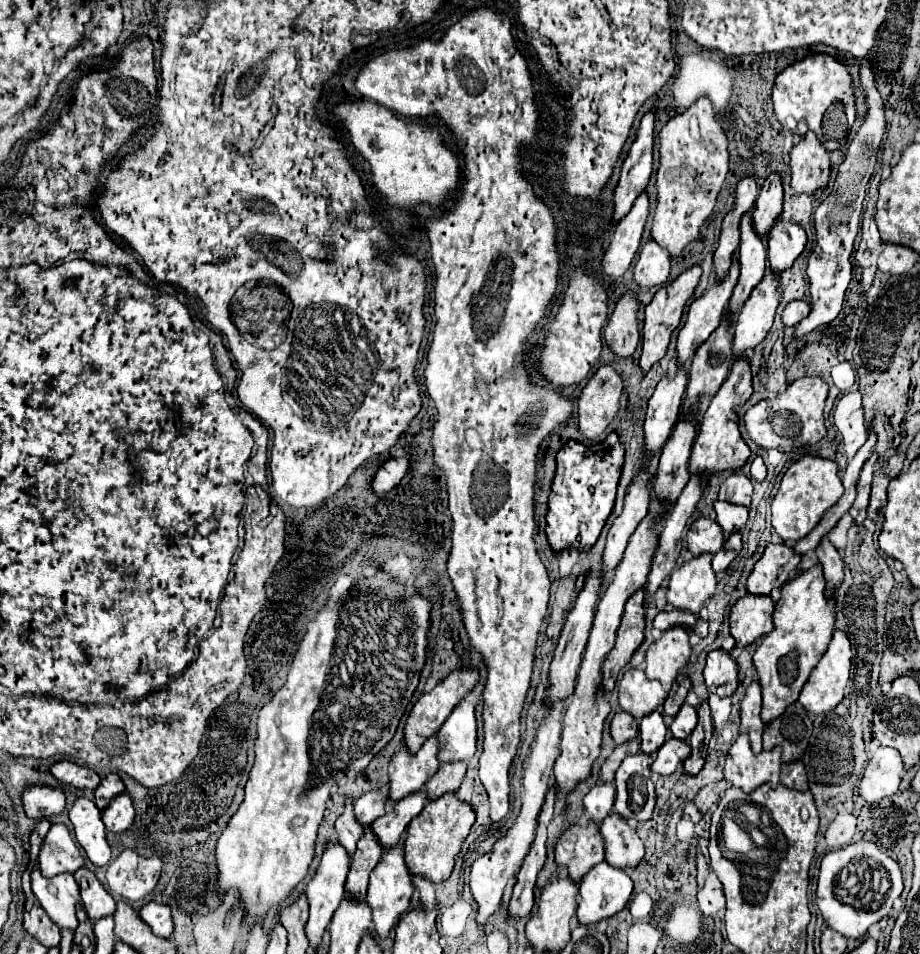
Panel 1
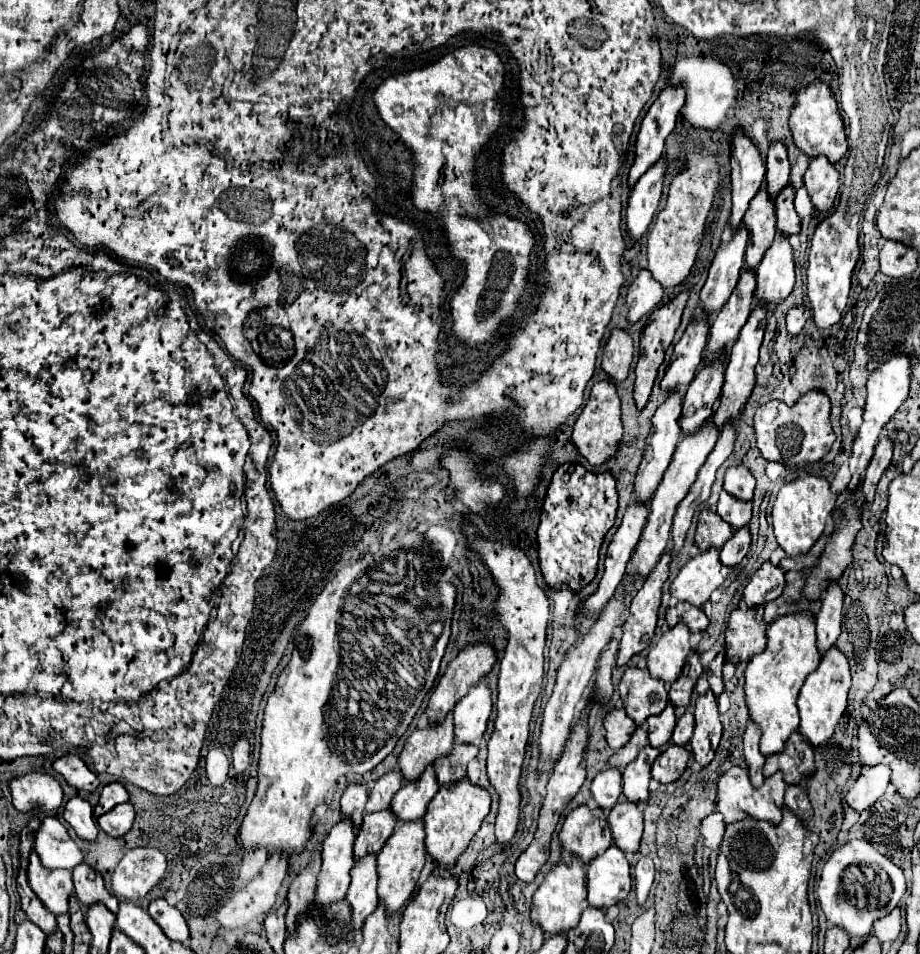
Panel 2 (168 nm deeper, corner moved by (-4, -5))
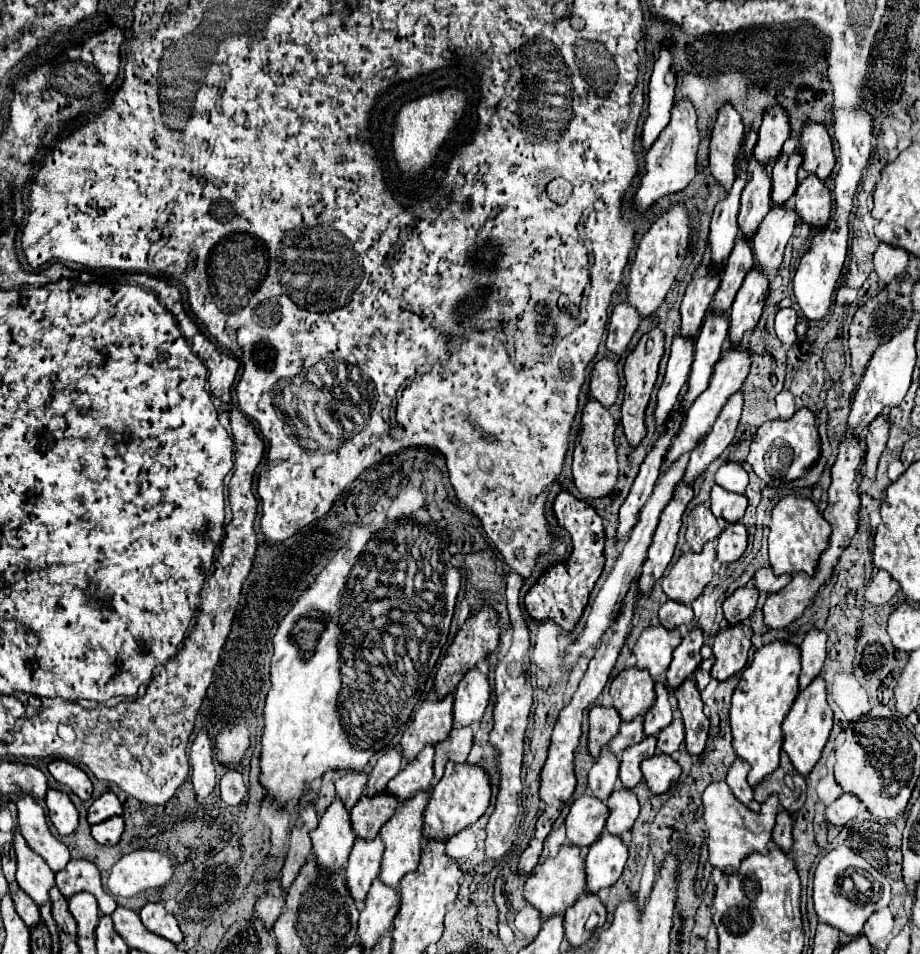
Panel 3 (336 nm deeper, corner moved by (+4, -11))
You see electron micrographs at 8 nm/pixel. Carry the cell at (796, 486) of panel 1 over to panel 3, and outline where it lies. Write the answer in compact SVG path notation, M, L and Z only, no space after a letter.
M798 495L782 497L772 509L772 523L768 533L770 565L776 571L776 575L796 573L796 571L814 573L814 565L820 553L828 545L828 535L830 535L830 523L822 519L822 513L818 511L812 499Z

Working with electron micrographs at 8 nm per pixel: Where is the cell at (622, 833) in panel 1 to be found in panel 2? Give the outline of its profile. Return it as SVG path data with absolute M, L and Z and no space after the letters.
M620 799L612 807L612 811L608 815L608 823L610 823L612 835L614 835L614 843L624 853L638 851L640 837L642 837L644 815L642 815L642 811L640 811L640 807L636 803Z

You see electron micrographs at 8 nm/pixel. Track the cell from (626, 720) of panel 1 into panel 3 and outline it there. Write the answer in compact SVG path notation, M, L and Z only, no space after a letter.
M592 707L588 717L590 717L588 749L592 757L598 757L602 747L606 747L618 733L622 719L614 707Z

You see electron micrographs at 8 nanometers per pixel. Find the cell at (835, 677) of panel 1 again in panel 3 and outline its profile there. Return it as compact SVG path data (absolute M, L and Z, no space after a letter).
M818 675L806 689L798 693L796 701L792 703L792 709L788 711L782 723L782 731L784 731L782 749L790 755L792 765L796 767L796 771L800 771L800 775L808 775L812 767L816 765L816 761L820 759L820 753L828 741L830 729L832 729L832 709L826 701L826 681L822 675Z

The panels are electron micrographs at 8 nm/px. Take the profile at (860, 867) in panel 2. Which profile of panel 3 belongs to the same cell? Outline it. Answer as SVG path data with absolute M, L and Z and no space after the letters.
M838 845L828 855L824 855L814 873L814 909L822 923L832 925L844 935L858 937L862 933L868 917L888 907L890 903L890 883L888 879L876 871L864 857L854 853L846 845Z

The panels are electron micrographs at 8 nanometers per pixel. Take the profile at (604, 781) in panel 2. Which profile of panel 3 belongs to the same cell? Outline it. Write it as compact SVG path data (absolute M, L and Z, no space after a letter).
M604 747L602 755L598 757L588 775L588 789L592 797L606 801L612 795L618 781L618 767L620 767L618 759Z

